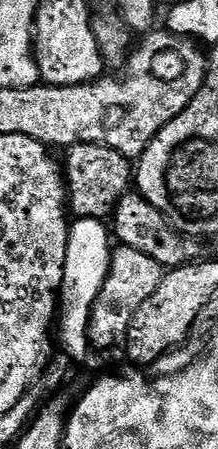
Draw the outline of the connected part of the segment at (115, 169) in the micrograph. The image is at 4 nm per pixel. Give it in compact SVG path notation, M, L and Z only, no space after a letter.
M71 145L66 153L69 154L65 157L65 165L63 161L63 181L67 186L67 205L72 216L96 221L112 218L119 202L130 192L135 177L130 158L106 145Z

